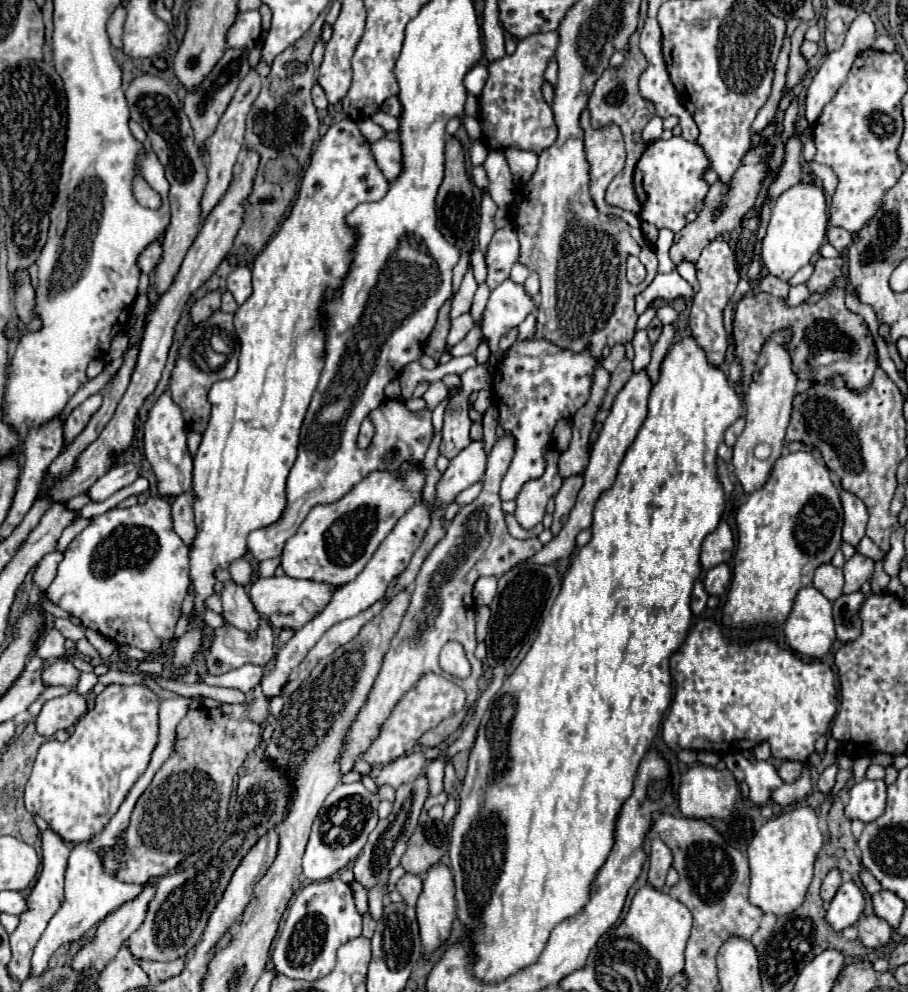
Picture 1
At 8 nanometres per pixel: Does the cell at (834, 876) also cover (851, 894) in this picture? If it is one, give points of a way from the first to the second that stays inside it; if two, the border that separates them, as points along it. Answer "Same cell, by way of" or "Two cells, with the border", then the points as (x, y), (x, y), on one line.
Two cells, with the border (827, 905), (831, 904), (833, 897), (835, 897), (835, 895), (837, 894), (837, 891), (839, 890), (839, 887), (841, 887), (842, 882), (844, 880)

